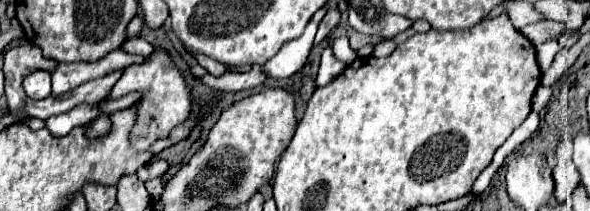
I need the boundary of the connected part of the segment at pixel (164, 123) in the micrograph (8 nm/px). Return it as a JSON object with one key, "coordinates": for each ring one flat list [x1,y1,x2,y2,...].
{"coordinates":[[154,51,144,65,130,65,124,69,122,77,114,85,112,93,108,99,118,99,126,93,148,89,146,95,138,103,138,121,132,131,132,143,140,151,150,147,156,139,166,137,178,123,186,121,186,115,190,115,190,109,194,105,194,97,190,93,190,81,180,73,180,69,174,65,170,55,166,51]]}

